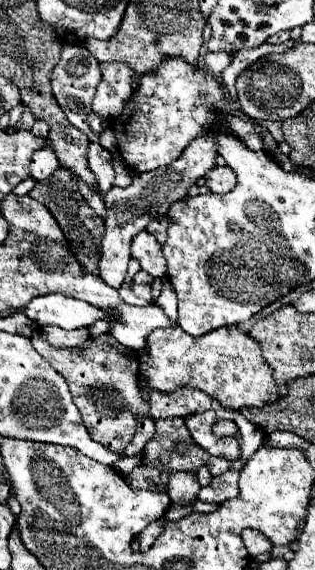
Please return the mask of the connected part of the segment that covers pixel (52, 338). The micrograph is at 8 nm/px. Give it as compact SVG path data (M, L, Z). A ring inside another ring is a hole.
M42 327L40 335L46 337L46 341L56 349L76 349L86 343L86 339L90 337L90 331L88 327L74 329L74 331L66 331L62 327Z

